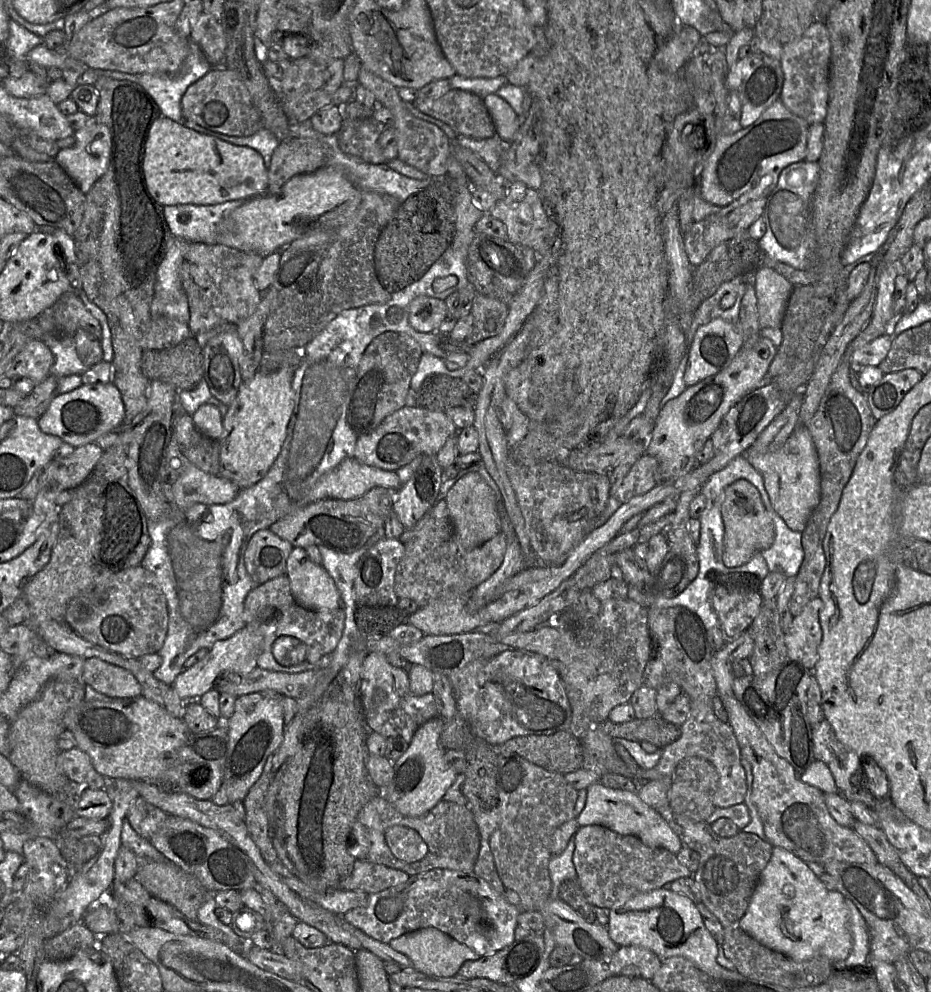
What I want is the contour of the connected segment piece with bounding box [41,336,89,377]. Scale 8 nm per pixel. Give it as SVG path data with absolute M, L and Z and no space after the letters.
M44 337L43 341L54 355L51 375L56 377L84 373L89 367L79 357L75 340L60 340L55 337Z

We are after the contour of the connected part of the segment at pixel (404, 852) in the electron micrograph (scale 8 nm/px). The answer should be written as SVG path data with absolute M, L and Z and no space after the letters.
M390 826L385 840L392 854L405 863L420 861L427 853L427 846L419 833L408 826Z

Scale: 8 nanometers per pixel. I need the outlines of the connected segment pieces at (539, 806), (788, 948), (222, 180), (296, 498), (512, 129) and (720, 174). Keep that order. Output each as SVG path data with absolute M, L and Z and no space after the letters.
M518 754L497 755L495 781L498 802L489 810L473 811L480 832L480 852L473 873L484 879L521 912L535 910L540 902L550 897L552 881L548 864L553 857L550 851L554 831L563 823L576 818L575 804L578 790L571 786L564 775L546 770Z
M774 847L740 927L762 945L795 961L824 956L842 963L853 946L845 899L839 891L828 890L801 858L783 847Z
M165 116L149 128L142 174L146 188L162 206L178 204L213 205L265 195L268 168L259 152L201 134Z
M304 363L295 370L292 388L294 409L281 451L266 475L254 485L240 490L229 503L207 505L193 504L185 510L178 509L172 516L161 521L149 520L149 548L141 565L152 571L166 596L169 622L168 632L161 649L157 652L162 664L153 672L156 679L171 685L182 673L185 661L201 648L210 649L217 641L227 639L245 626L244 602L247 594L258 584L248 574L244 554L252 535L305 505L302 496L311 489L321 476L335 469L343 460L354 457L358 436L347 422L348 384L329 384L327 378L313 380Z
M496 93L486 96L484 103L492 118L496 134L506 142L512 142L521 126L521 117Z
M777 99L750 126L733 134L718 134L714 150L694 176L694 221L701 221L711 215L727 216L751 200L767 197L776 186L779 174L784 168L804 161L809 128L810 125L803 118L792 113L781 99Z

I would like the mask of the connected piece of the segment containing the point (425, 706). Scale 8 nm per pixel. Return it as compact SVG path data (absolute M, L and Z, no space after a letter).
M380 652L368 653L363 661L358 697L369 731L385 737L400 736L408 743L423 723L439 716L432 691L421 696L414 695L409 688L407 671L390 665L386 654Z

